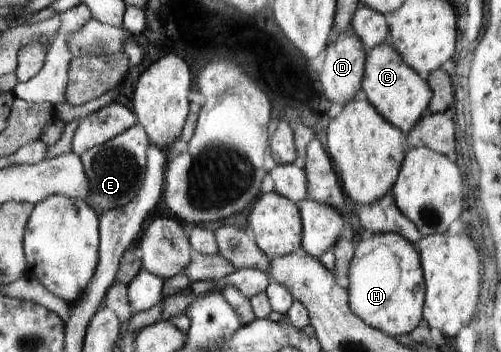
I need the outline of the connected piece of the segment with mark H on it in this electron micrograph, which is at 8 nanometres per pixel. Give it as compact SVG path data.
M394 233L367 234L356 243L348 270L350 309L368 325L386 335L408 335L423 321L425 283L419 252L414 244Z

